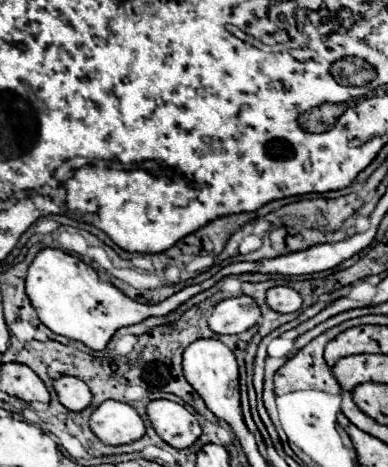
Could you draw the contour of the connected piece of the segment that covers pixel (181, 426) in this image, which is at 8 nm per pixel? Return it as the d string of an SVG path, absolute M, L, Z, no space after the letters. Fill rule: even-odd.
M152 400L146 406L152 428L174 448L190 448L202 434L196 416L182 404L170 400Z

